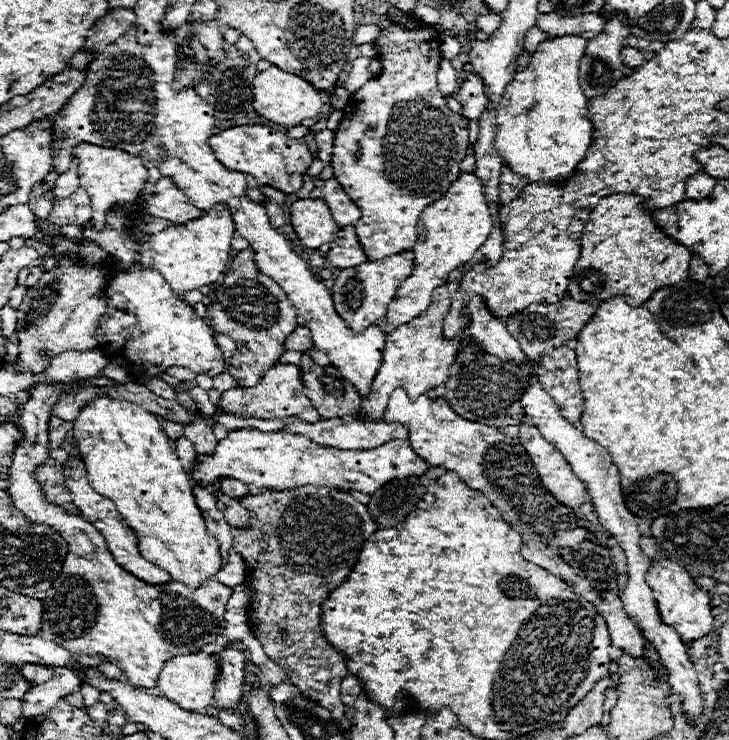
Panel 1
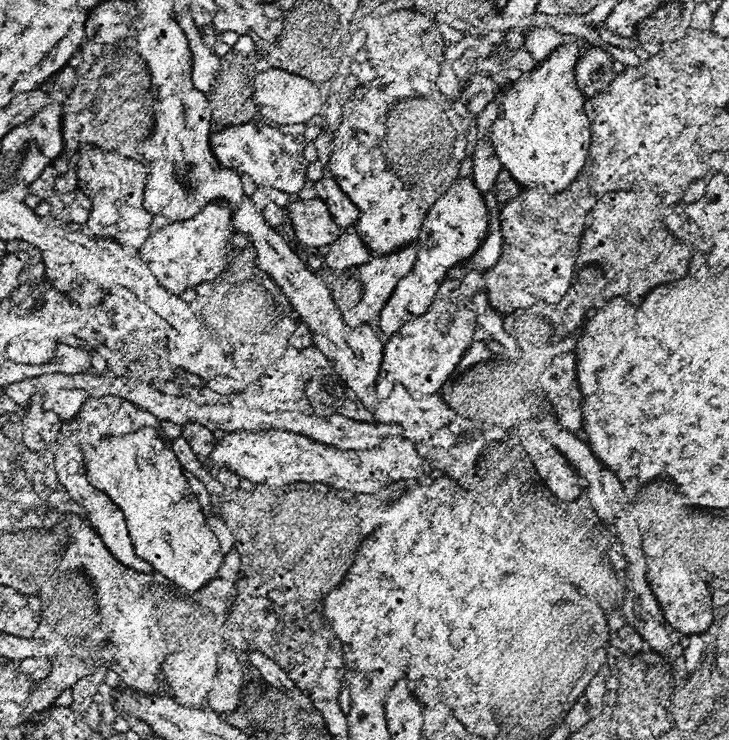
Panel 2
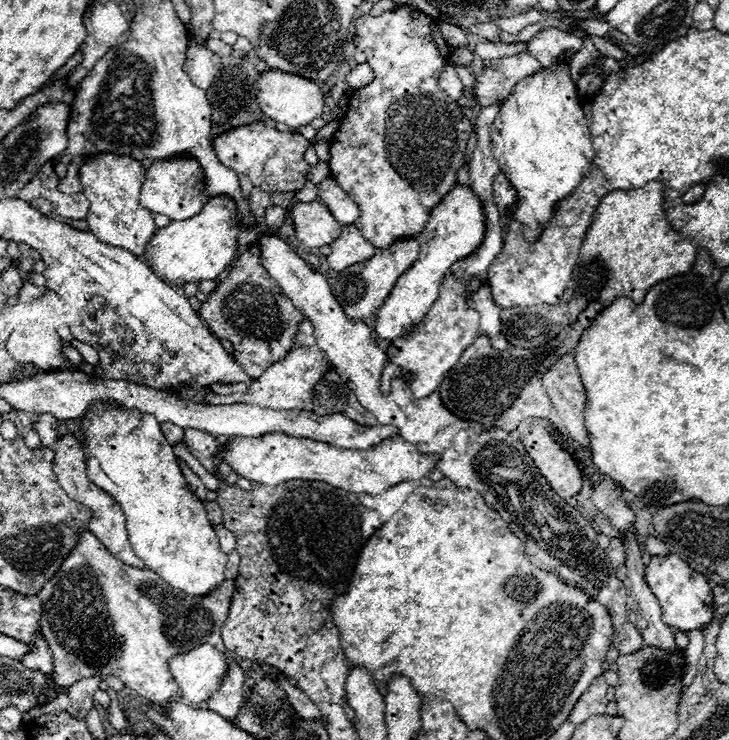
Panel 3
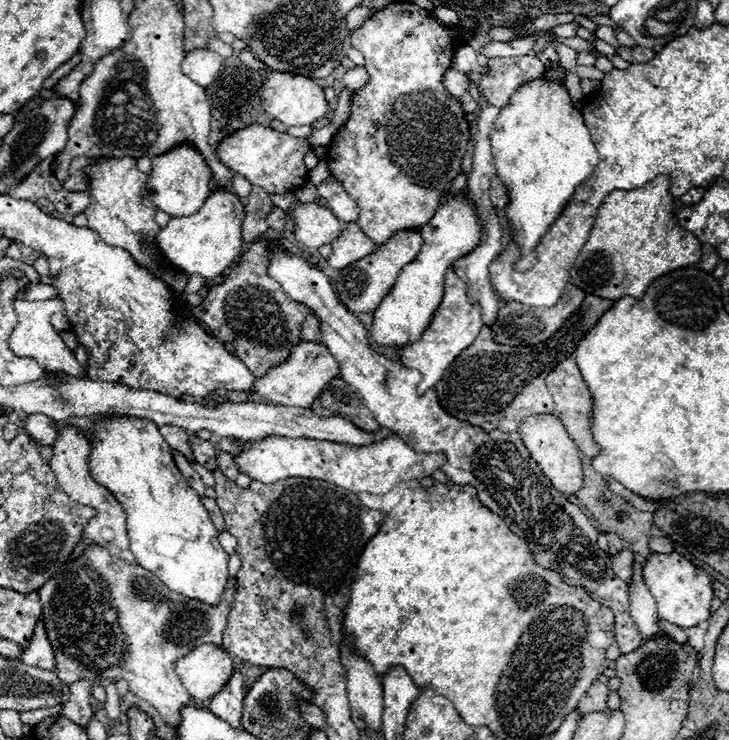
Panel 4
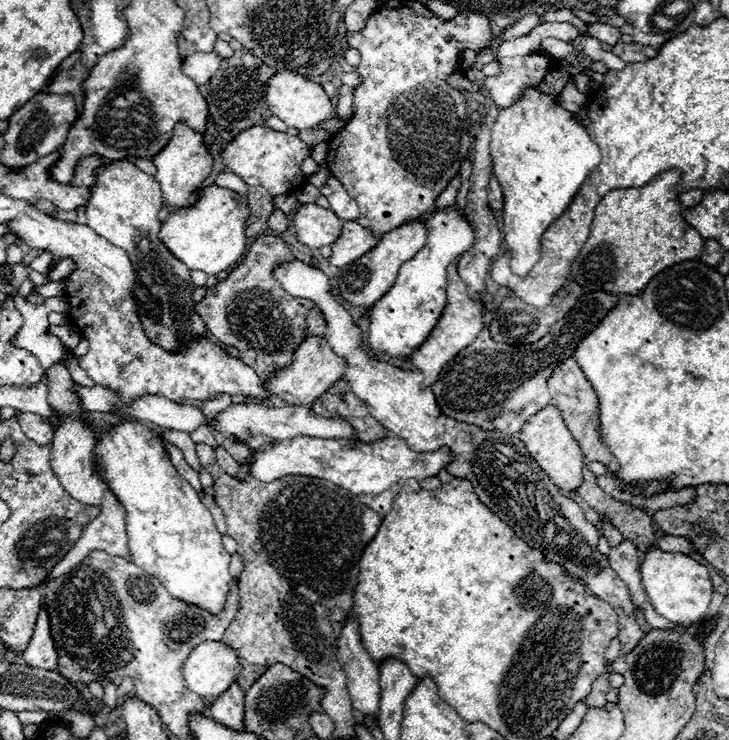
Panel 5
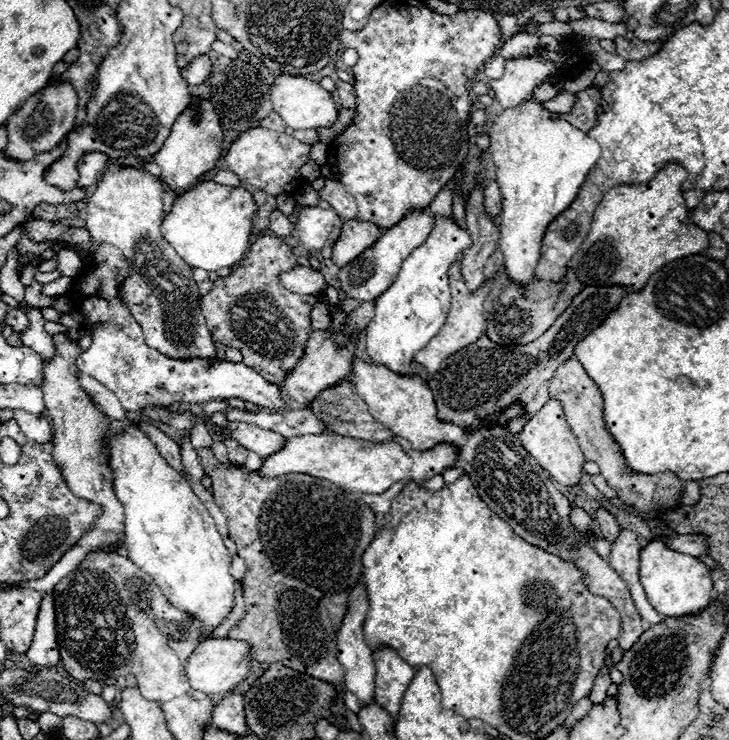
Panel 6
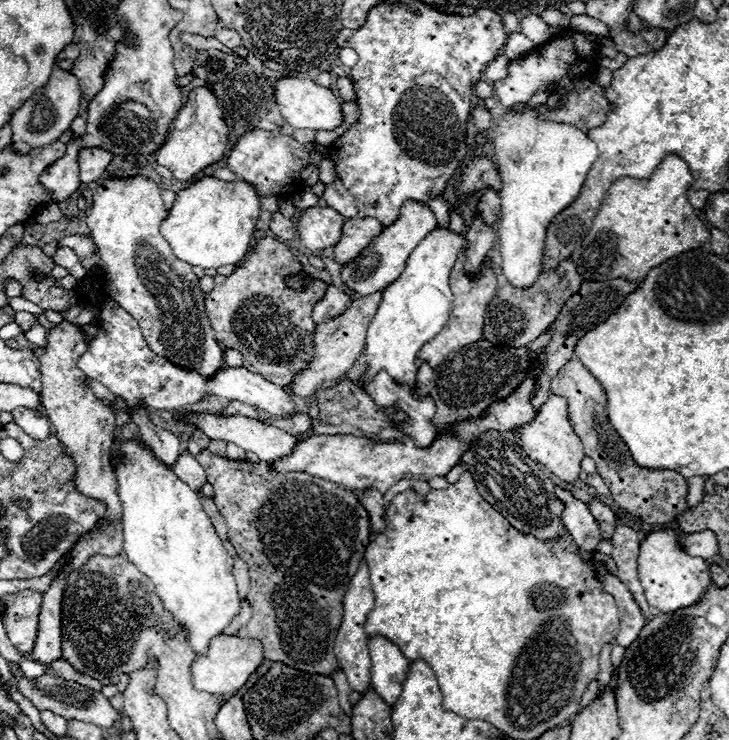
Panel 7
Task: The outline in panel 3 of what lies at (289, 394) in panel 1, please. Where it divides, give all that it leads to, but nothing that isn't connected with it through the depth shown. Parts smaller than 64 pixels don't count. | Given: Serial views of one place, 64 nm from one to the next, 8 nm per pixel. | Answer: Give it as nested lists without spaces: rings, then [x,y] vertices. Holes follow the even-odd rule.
[[[292,348],[288,356],[276,364],[272,364],[260,378],[252,380],[246,393],[234,393],[234,403],[260,404],[266,408],[288,410],[288,408],[304,408],[312,410],[312,392],[320,378],[324,378],[332,370],[332,364],[326,360],[326,354],[320,348]]]

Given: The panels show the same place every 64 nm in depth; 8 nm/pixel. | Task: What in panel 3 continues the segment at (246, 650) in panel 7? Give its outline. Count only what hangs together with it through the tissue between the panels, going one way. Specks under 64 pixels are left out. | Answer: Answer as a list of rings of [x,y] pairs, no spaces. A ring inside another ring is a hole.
[[[212,644],[198,646],[170,660],[170,670],[182,696],[190,704],[200,704],[220,686],[228,670],[228,660]]]

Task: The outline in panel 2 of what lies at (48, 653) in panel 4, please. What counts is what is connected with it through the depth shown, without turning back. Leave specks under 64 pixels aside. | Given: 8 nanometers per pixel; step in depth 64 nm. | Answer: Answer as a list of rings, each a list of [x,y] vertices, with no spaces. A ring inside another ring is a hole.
[[[22,660],[20,666],[24,668],[26,674],[30,674],[32,678],[38,678],[38,680],[50,676],[50,670],[52,670],[50,660]]]

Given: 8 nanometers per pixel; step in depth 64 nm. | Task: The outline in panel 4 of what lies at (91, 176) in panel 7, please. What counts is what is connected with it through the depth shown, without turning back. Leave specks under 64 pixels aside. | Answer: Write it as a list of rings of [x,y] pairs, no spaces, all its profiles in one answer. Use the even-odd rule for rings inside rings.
[[[76,158],[76,160],[72,160],[70,176],[68,176],[68,180],[62,182],[64,188],[68,188],[68,190],[84,190],[88,186],[88,182],[90,182],[88,174],[86,174],[86,168],[92,166],[92,164],[96,164],[96,160],[92,160],[92,158]]]

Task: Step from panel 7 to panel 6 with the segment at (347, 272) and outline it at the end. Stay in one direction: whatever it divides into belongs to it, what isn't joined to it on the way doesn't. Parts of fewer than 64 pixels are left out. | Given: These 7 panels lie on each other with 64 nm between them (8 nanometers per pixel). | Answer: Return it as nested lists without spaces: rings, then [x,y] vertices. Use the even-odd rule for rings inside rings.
[[[408,210],[396,226],[386,230],[376,240],[376,244],[372,244],[366,252],[362,252],[350,264],[342,266],[338,280],[340,280],[340,286],[346,292],[346,296],[356,298],[360,302],[368,302],[368,300],[376,300],[380,294],[384,294],[388,290],[388,286],[396,280],[404,258],[408,258],[412,250],[416,250],[420,244],[424,244],[424,240],[428,238],[428,234],[432,230],[432,222],[434,222],[434,216],[428,210]]]

